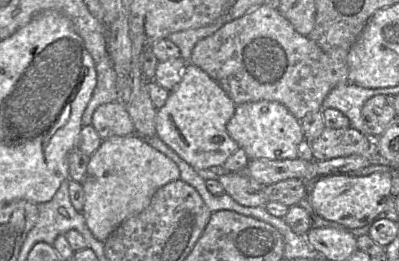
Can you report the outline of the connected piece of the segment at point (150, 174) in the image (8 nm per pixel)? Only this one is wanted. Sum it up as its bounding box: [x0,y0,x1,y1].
[80,134,179,242]

